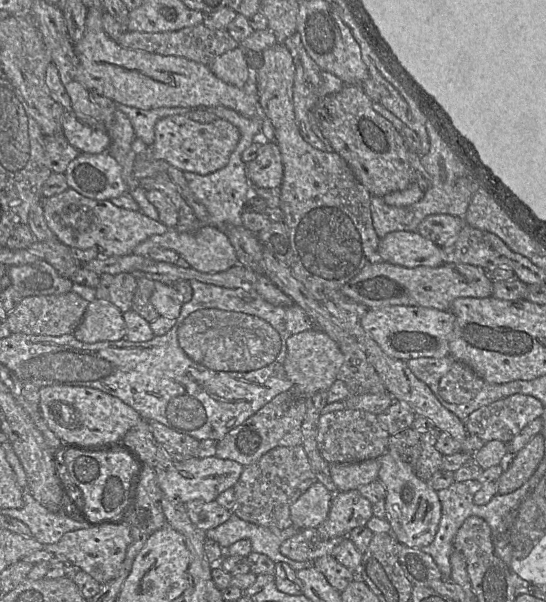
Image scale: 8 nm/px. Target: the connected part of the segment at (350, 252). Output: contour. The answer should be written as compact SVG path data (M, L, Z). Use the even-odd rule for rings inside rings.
M276 44L264 50L262 56L262 66L257 75L259 104L265 117L272 123L275 143L280 150L284 167L283 181L279 187L279 208L284 213L283 223L287 227L290 239L292 262L289 268L292 274L327 309L337 323L358 341L365 351L368 361L383 381L386 391L393 399L403 402L416 416L423 416L431 420L439 431L448 432L460 444L460 450L464 450L464 442L468 434L464 421L439 403L431 389L411 372L406 361L392 358L383 352L360 323L369 308L342 294L341 287L365 266L382 262L378 253L380 239L372 224L370 192L356 179L346 161L336 152L319 151L309 145L301 136L295 122L293 104L295 65L294 57L289 48L284 44Z

